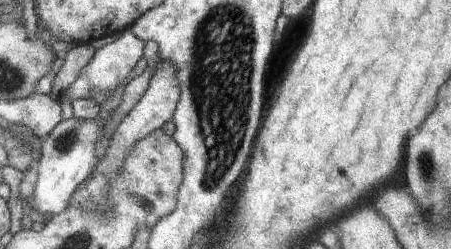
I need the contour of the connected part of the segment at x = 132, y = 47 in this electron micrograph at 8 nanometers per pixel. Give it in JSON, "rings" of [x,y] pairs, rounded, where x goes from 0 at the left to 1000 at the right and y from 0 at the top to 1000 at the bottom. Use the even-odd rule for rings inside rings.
{"rings":[[[282,124],[268,145],[233,165],[222,189],[215,189],[208,233],[202,233],[202,249],[188,265],[186,281],[180,281],[166,329],[140,361],[137,394],[153,394],[157,414],[169,398],[206,398],[206,369],[246,378],[246,361],[257,361],[275,329],[273,321],[282,321],[317,225],[319,181],[322,165],[313,165],[299,137]]]}

